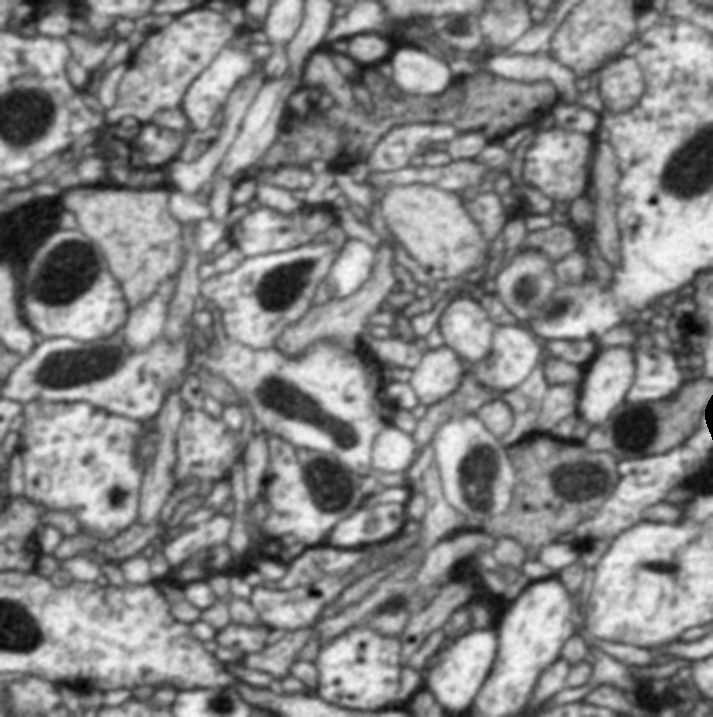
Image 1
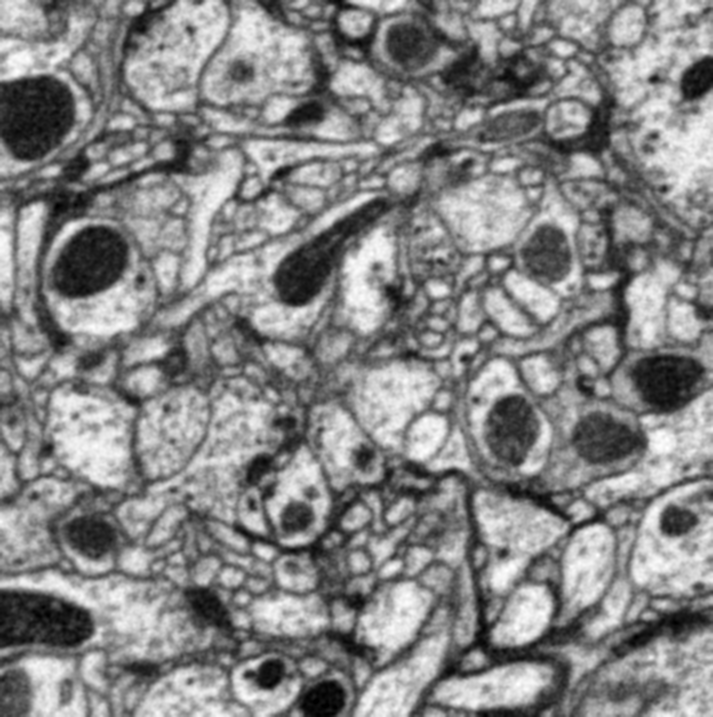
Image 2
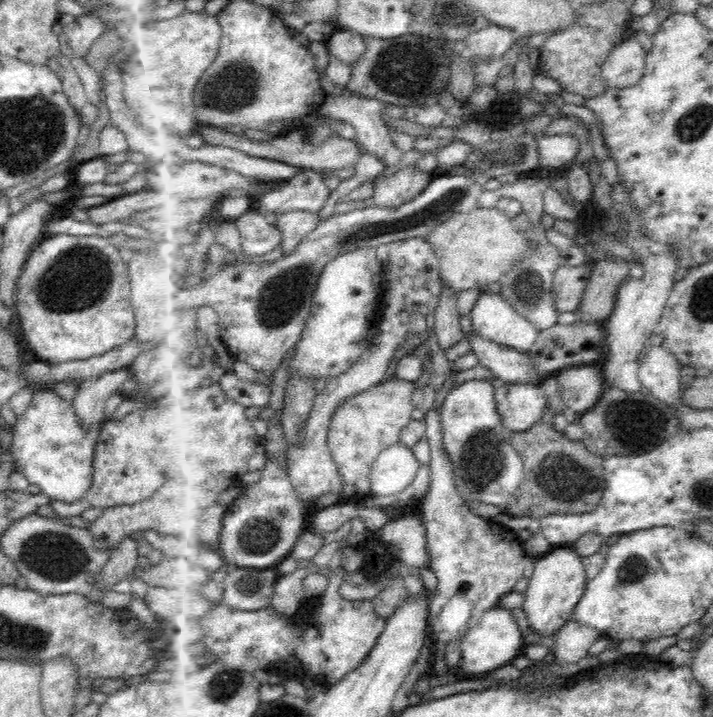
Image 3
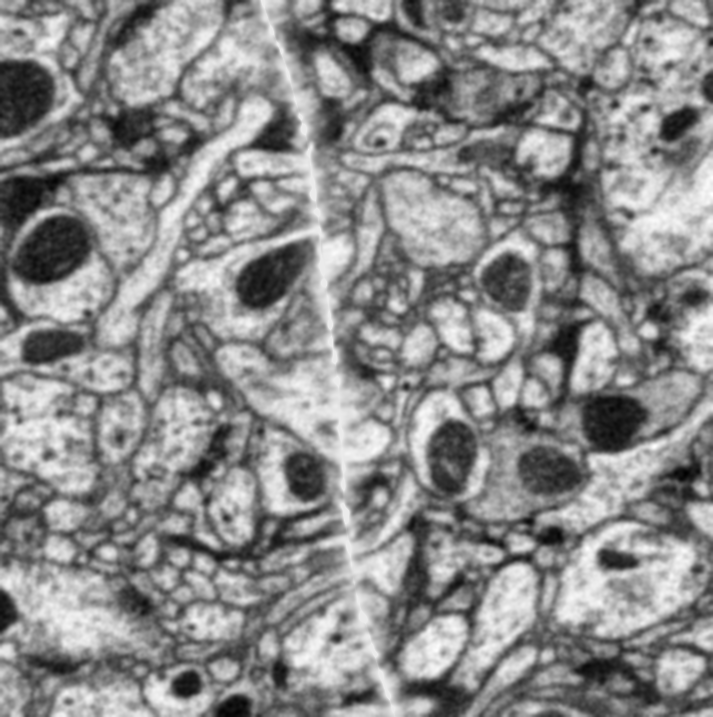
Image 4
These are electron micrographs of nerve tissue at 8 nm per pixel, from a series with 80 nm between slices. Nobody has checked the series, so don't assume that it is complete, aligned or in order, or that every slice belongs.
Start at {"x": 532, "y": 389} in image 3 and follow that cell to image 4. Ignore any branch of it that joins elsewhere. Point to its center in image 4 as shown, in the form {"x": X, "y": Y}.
{"x": 479, "y": 398}

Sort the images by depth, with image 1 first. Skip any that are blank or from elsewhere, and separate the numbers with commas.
1, 4, 2, 3

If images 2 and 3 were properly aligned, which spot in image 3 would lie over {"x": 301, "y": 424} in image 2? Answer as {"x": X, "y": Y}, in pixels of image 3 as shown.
{"x": 269, "y": 442}

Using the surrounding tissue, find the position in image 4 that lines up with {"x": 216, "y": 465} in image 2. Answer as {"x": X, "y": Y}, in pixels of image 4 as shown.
{"x": 158, "y": 466}

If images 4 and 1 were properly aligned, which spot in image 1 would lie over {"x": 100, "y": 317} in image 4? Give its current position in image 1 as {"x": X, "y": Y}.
{"x": 119, "y": 337}

